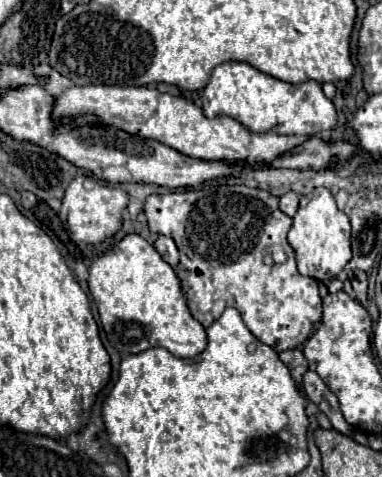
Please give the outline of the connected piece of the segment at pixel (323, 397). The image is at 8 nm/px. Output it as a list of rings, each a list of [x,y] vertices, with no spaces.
[[[307,370],[303,376],[303,386],[305,386],[307,398],[315,406],[319,406],[319,410],[331,420],[333,428],[345,436],[353,436],[353,428],[343,420],[337,396],[327,388],[327,384],[319,378],[319,374],[313,370]]]

